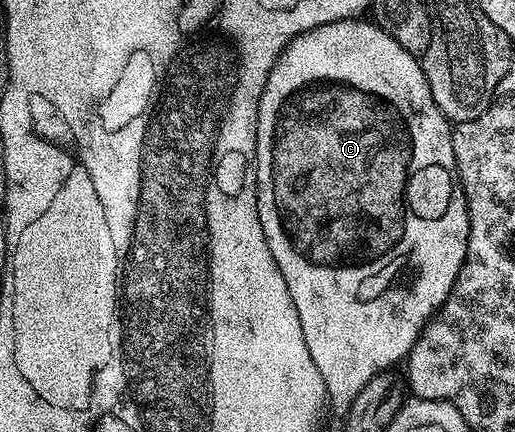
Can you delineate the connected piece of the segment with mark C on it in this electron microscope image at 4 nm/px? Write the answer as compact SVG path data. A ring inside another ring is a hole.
M348 18L346 22L323 24L319 28L311 28L307 32L295 36L278 55L277 62L274 63L267 76L261 98L257 102L257 211L259 212L259 224L263 224L263 236L267 240L267 248L271 252L279 272L283 272L283 284L287 284L287 292L291 292L291 300L295 304L295 312L299 316L299 324L303 328L303 340L307 344L307 352L311 352L311 360L315 360L315 368L319 368L319 376L323 376L328 403L341 406L341 408L348 408L353 403L353 398L359 396L359 392L363 392L363 388L376 374L384 373L388 368L394 367L391 365L395 362L404 363L408 359L411 348L416 344L417 337L421 334L422 327L442 305L457 279L459 268L465 262L467 240L469 239L469 214L465 208L465 196L458 192L459 186L455 181L457 165L453 152L451 123L431 96L431 88L427 84L427 76L423 72L418 55L399 48L399 44L395 44L395 40L391 40L391 36L387 36L387 32L380 30L376 22L372 20L361 21L365 20Z

